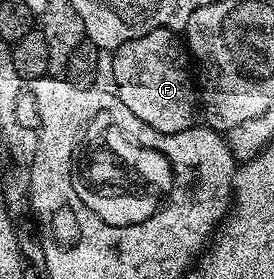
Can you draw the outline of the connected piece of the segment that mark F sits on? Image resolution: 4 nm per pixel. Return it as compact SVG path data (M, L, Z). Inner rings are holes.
M167 28L151 29L151 33L143 33L143 37L135 37L123 45L119 45L113 51L113 68L115 77L113 87L115 94L143 121L143 125L151 125L159 133L179 133L194 126L199 115L199 91L195 86L195 75L191 70L191 56L183 42L182 36Z

